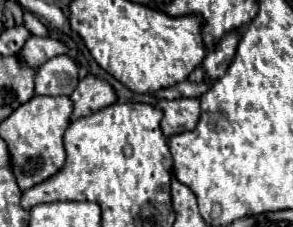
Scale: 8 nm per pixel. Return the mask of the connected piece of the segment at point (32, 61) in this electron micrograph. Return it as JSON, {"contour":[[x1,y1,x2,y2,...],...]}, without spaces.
{"contour":[[31,35,29,41,21,49,21,57,23,57,23,63,27,63,29,67,41,67,45,61,49,61,57,55,63,55,67,51,69,51,67,45,59,39]]}

